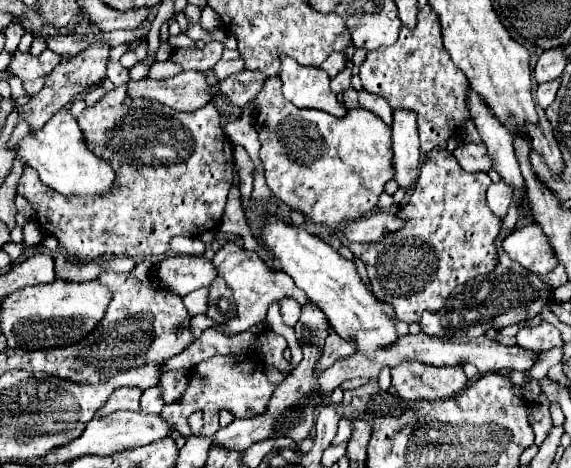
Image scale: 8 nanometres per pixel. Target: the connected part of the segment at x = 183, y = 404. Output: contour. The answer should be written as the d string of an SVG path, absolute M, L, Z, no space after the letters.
M256 352L232 354L232 356L212 356L210 360L194 366L194 370L190 374L190 384L186 386L182 398L174 404L166 404L160 412L160 416L164 420L176 424L176 428L182 436L188 436L186 418L192 412L202 410L206 404L214 402L220 408L230 410L236 418L252 418L252 416L260 416L266 412L268 402L274 394L274 388L276 386L268 382L268 378L262 370L262 360L260 360L260 356L256 356Z

